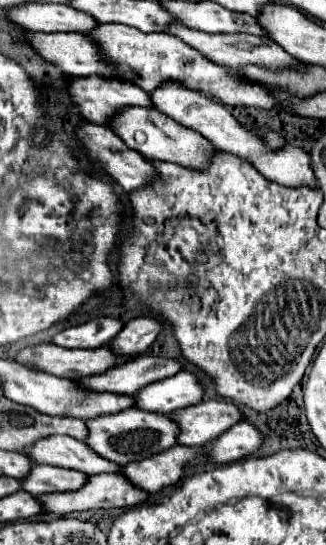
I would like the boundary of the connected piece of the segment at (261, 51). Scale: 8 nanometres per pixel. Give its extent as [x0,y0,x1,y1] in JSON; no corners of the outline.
[162,21,300,69]

